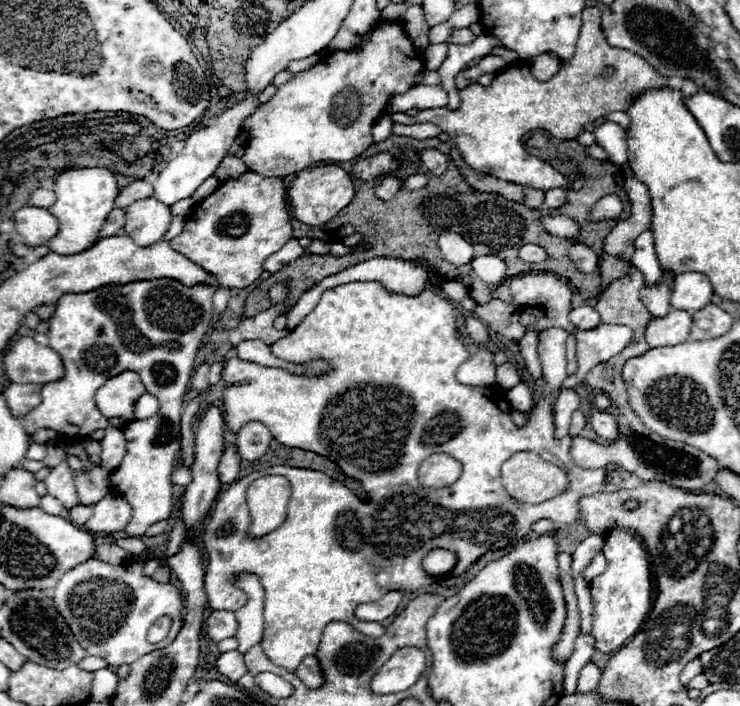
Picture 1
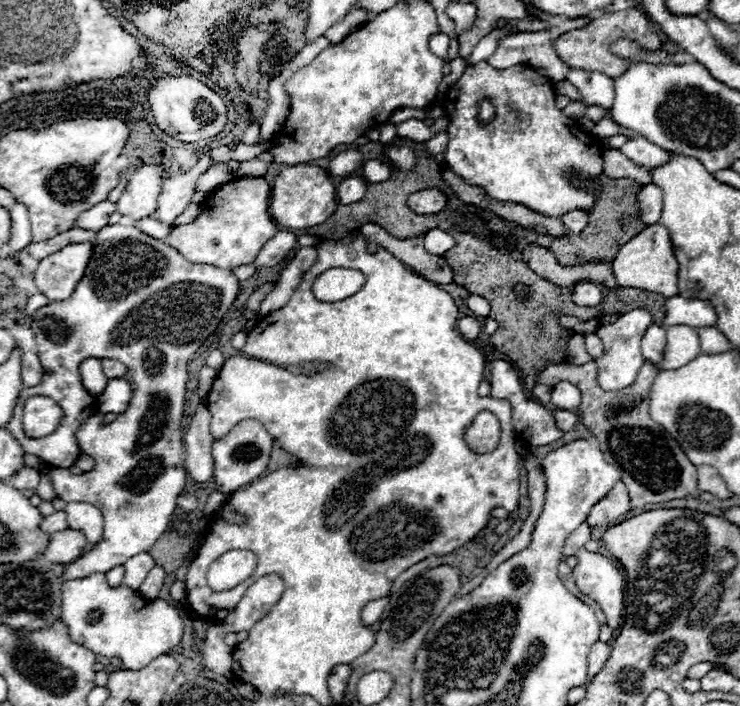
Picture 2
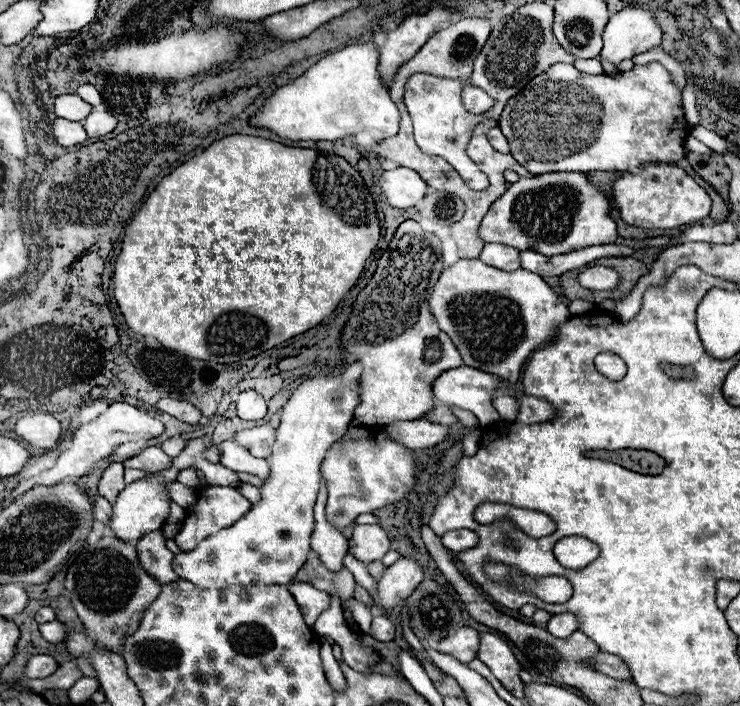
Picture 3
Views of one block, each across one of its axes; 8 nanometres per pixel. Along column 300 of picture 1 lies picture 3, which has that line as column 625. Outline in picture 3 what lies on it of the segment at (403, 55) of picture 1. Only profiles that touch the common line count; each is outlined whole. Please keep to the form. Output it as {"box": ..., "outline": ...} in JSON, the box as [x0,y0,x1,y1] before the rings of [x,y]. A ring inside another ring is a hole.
{"box":[498,62,690,176],"outline":[[[650,62],[646,66],[634,66],[628,72],[620,72],[616,76],[608,76],[608,74],[586,74],[576,70],[572,64],[554,64],[550,66],[546,72],[542,72],[540,76],[532,78],[516,96],[512,96],[512,100],[508,100],[498,126],[502,128],[502,134],[506,136],[508,144],[510,144],[510,154],[534,176],[538,174],[548,174],[548,172],[596,172],[596,170],[628,170],[628,168],[636,168],[642,166],[644,162],[678,162],[682,160],[684,154],[684,140],[690,132],[688,120],[684,116],[684,104],[682,104],[682,90],[672,82],[670,72],[658,64],[658,62]]]}

